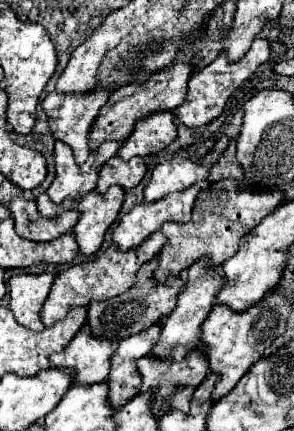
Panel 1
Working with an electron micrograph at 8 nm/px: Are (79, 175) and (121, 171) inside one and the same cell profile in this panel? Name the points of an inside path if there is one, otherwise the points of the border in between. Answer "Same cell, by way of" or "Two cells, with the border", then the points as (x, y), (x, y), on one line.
Two cells, with the border (96, 189), (98, 174), (100, 173), (101, 167), (110, 158), (113, 158), (114, 156), (118, 155)

